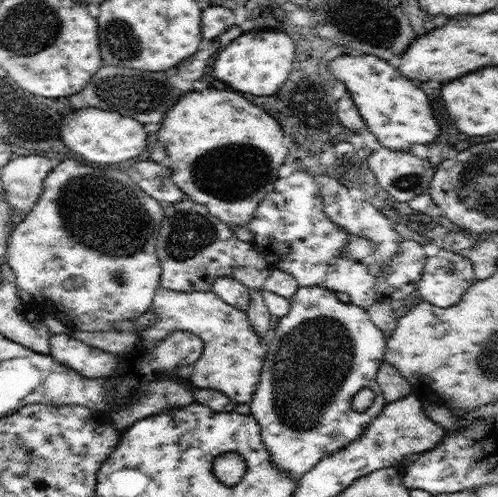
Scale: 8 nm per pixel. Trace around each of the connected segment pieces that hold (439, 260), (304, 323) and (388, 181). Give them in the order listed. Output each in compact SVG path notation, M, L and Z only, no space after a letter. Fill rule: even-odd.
M441 248L436 256L426 259L424 266L417 290L426 302L443 309L458 304L466 290L477 282L473 262L459 252Z
M322 286L300 287L294 293L289 313L271 331L260 382L249 402L249 414L261 426L261 439L271 461L295 478L312 470L325 456L341 451L362 436L387 405L377 383L377 370L385 360L384 333L371 321L367 309L342 302L336 294ZM362 388L370 388L375 393L375 402L366 411L358 412L352 408L352 398Z
M385 147L372 152L367 165L380 187L390 192L390 199L396 202L408 202L430 192L436 168L434 161L422 160L407 151L390 151Z

